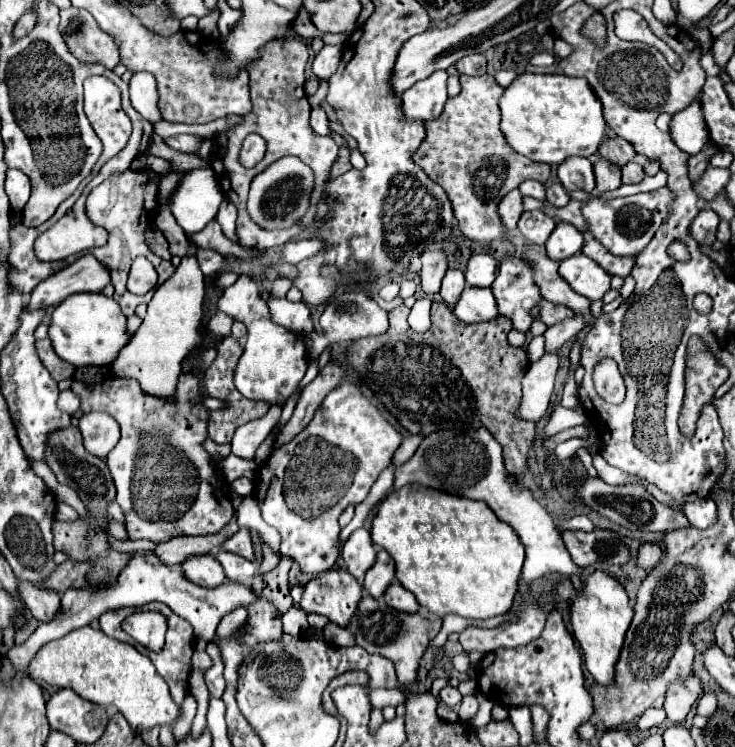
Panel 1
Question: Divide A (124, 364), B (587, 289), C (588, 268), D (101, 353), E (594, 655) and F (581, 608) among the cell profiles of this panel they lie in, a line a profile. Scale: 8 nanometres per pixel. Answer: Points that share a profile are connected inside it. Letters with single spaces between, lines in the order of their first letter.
A
B C
D
E F

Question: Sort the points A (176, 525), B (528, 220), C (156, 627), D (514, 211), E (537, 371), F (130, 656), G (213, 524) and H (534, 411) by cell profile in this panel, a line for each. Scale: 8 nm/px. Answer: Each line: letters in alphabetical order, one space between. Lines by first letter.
A G
B
C
D
E H
F

